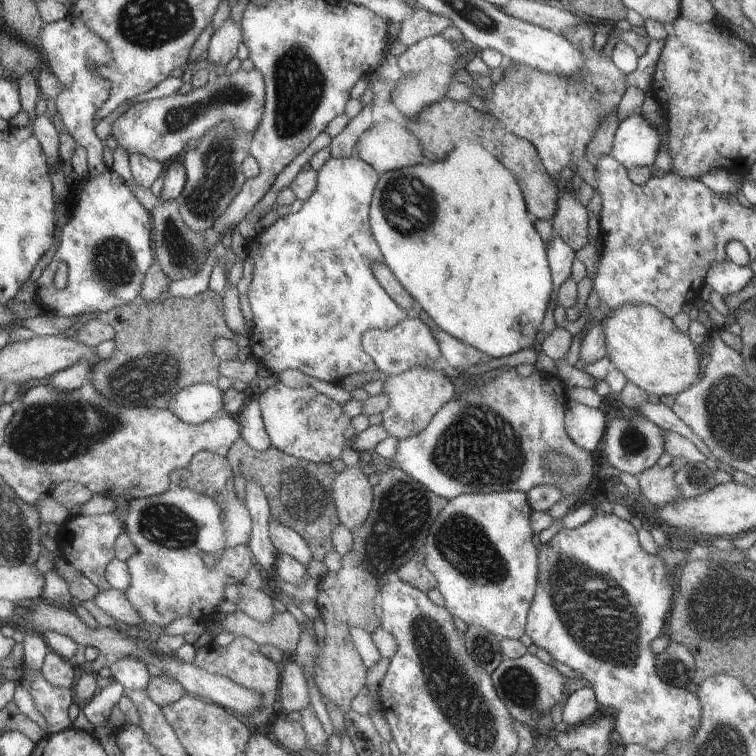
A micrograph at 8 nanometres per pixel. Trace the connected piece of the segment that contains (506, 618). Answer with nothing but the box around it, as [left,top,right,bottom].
[422,491,539,639]

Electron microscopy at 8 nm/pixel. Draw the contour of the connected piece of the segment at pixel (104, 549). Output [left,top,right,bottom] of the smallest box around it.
[55,514,124,591]

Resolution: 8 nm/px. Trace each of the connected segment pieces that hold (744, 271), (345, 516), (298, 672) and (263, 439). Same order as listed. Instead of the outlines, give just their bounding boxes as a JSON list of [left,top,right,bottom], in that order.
[[704,260,755,295],[331,467,374,530],[278,660,311,715],[235,400,271,451]]

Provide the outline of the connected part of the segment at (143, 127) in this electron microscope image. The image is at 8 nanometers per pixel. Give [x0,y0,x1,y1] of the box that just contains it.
[112,69,265,164]

